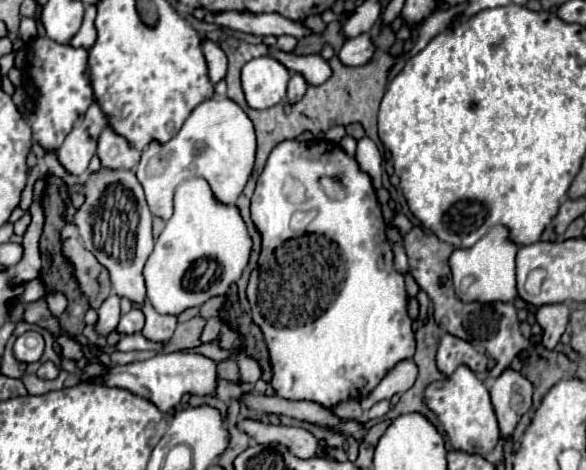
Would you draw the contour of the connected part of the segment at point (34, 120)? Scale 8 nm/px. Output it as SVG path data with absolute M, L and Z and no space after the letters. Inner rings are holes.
M35 37L29 43L29 51L31 51L31 59L25 65L25 73L27 73L27 83L31 85L31 95L33 95L33 109L29 113L29 125L33 129L33 141L39 143L45 151L55 151L59 149L59 145L63 143L63 139L69 135L69 131L73 129L73 123L77 121L79 115L83 115L87 111L87 107L93 103L93 89L91 83L87 79L87 49L79 47L71 47L71 45L59 45L47 37Z

